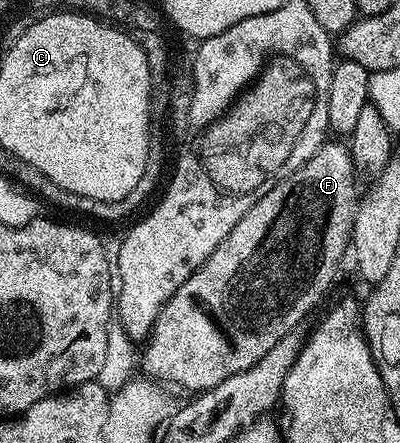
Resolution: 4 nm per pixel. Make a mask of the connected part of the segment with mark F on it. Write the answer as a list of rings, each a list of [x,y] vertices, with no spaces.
[[[331,141],[321,145],[319,151],[310,160],[302,163],[302,167],[298,167],[290,176],[279,181],[270,191],[266,191],[266,195],[262,195],[262,199],[258,199],[258,203],[254,203],[254,207],[250,207],[250,211],[246,211],[246,215],[242,215],[242,219],[238,219],[234,231],[230,231],[226,235],[226,239],[222,239],[222,243],[218,243],[214,255],[210,255],[206,259],[206,263],[202,263],[202,267],[198,267],[198,271],[191,273],[186,279],[186,283],[182,283],[182,287],[178,287],[178,291],[174,291],[174,295],[170,295],[170,299],[162,307],[158,319],[152,324],[151,333],[143,342],[144,354],[141,352],[138,357],[138,365],[140,369],[144,368],[143,376],[145,378],[157,383],[169,381],[170,384],[177,385],[180,389],[189,389],[189,394],[192,395],[199,394],[205,389],[213,389],[224,379],[230,379],[232,375],[245,373],[247,369],[254,367],[254,363],[258,363],[258,359],[262,359],[262,355],[266,355],[266,351],[270,351],[270,347],[274,347],[274,343],[278,343],[278,339],[297,330],[300,327],[298,325],[303,323],[304,316],[327,295],[328,288],[331,287],[332,280],[336,277],[336,268],[339,267],[340,260],[346,257],[349,252],[352,220],[356,217],[358,204],[358,193],[356,197],[358,166],[352,161],[351,148],[347,144],[339,145],[338,142]]]

